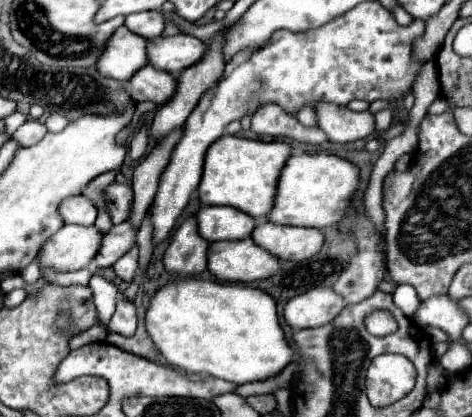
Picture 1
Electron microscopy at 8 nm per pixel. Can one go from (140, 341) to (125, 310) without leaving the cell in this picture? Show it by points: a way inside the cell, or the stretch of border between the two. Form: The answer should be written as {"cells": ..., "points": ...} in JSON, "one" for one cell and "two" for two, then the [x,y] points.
{"cells":"two","points":[[109,332],[121,334],[124,337],[133,337],[137,330],[137,323],[139,322],[137,317],[139,314]]}

